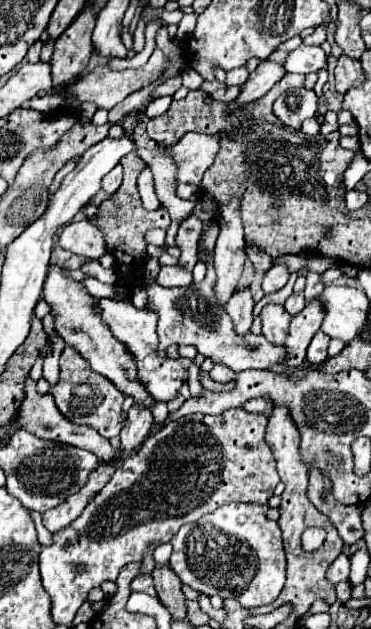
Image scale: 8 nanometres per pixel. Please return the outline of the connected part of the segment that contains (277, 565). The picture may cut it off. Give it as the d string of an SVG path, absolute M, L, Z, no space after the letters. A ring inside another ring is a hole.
M226 504L216 512L202 516L198 522L182 526L172 538L174 550L168 566L176 572L182 584L198 590L200 594L218 594L222 598L234 598L246 610L274 602L286 580L286 550L278 524L268 520L266 512L268 504Z

